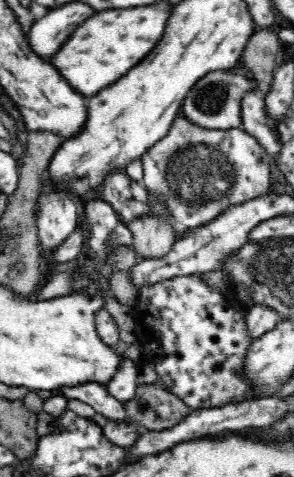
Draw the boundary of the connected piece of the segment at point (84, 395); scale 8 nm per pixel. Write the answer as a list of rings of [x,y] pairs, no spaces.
[[[90,382],[81,386],[68,386],[61,391],[68,399],[78,399],[92,407],[95,413],[103,415],[112,422],[131,424],[123,403],[118,401],[106,389],[106,386]]]

